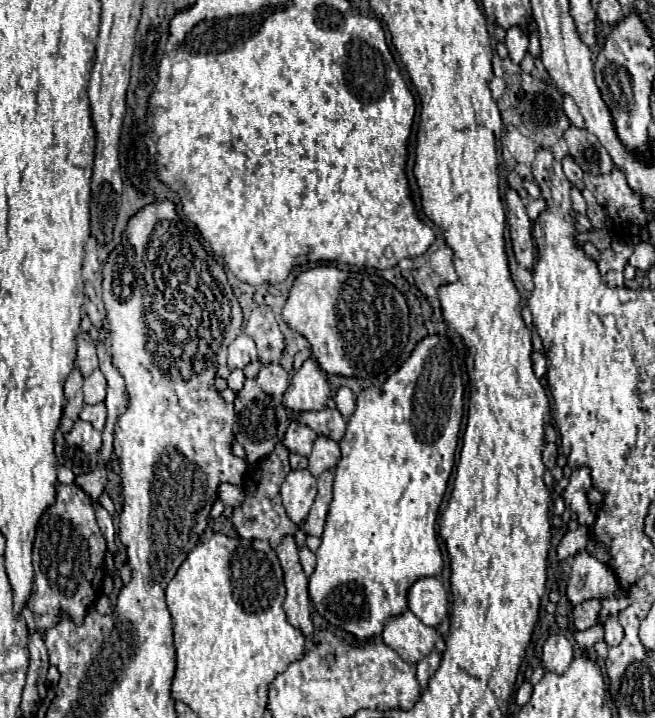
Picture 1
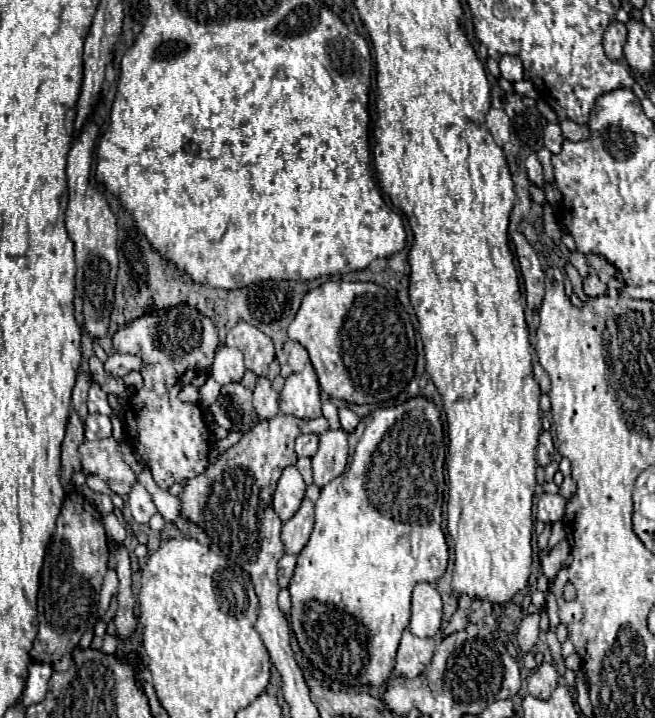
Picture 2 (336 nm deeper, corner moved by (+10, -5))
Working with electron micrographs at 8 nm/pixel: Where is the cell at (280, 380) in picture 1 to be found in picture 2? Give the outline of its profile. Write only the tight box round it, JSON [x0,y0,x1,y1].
[252,376,278,418]

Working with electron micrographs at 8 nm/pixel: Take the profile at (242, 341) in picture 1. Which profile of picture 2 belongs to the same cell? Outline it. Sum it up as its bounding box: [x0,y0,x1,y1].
[210,346,246,384]

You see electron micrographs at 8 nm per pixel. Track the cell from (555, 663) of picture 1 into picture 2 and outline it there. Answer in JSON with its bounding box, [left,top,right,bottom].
[528,662,558,700]

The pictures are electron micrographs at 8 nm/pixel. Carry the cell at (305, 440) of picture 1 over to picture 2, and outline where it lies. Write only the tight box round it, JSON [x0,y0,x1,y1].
[296,434,318,456]

